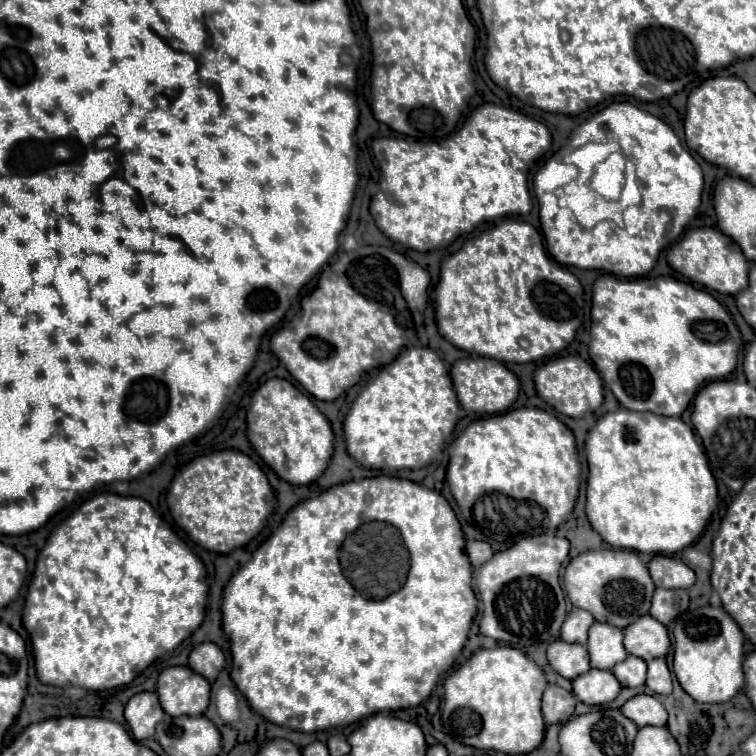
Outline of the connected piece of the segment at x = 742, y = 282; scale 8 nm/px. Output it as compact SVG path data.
M695 228L685 232L683 238L667 250L667 262L687 280L721 294L735 296L747 286L749 260L743 256L743 252L739 252L739 246L729 236L723 236L723 232L717 228Z

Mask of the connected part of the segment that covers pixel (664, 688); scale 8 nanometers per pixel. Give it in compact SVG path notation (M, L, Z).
M655 658L647 662L647 682L645 684L657 694L671 694L671 672L663 658Z

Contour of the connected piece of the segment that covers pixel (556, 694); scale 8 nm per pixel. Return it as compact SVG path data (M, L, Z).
M549 684L545 688L543 702L541 702L545 724L563 724L563 722L567 722L575 712L575 704L577 704L577 700L571 692L563 690L561 686Z

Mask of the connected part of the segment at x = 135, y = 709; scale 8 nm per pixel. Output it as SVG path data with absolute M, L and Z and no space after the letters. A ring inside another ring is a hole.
M141 692L135 694L125 704L125 720L131 728L131 734L135 740L145 740L155 736L155 726L163 720L165 712L159 708L159 698L155 692Z

